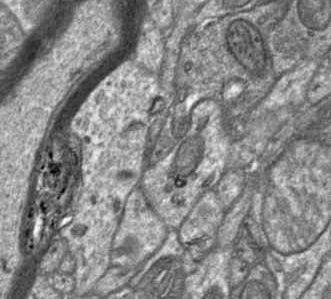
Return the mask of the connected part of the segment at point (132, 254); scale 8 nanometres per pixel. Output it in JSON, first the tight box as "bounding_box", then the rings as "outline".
{"bounding_box":[110,187,167,266],"outline":[[[135,187],[126,199],[118,229],[113,237],[110,251],[111,266],[140,266],[161,247],[167,234],[167,226],[149,205],[141,187]]]}

